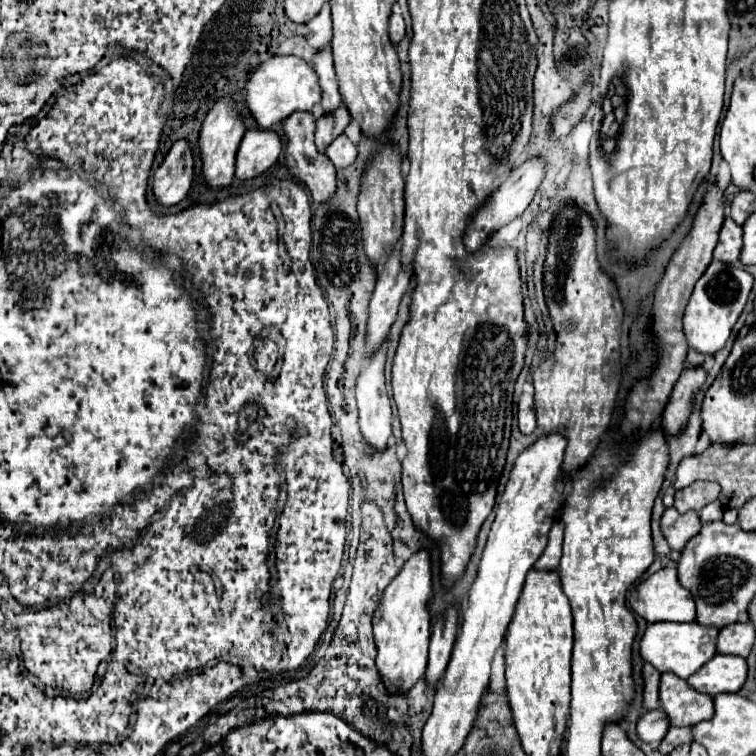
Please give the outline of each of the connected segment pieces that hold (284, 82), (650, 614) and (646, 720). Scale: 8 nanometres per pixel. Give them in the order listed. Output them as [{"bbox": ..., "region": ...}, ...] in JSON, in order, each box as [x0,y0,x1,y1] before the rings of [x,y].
[{"bbox":[244,57,320,129],"region":[[[270,57],[260,63],[248,77],[244,85],[244,105],[260,129],[270,129],[272,125],[284,121],[294,111],[310,111],[320,103],[320,85],[312,67],[298,57]]]},{"bbox":[628,567,696,623],"region":[[[664,567],[644,579],[640,585],[636,585],[628,597],[628,603],[634,613],[644,617],[648,623],[660,623],[660,621],[674,621],[674,623],[690,623],[696,619],[696,607],[692,601],[692,595],[688,589],[684,589],[678,581],[674,567]]]},{"bbox":[636,709,670,745],"region":[[[654,709],[654,711],[646,711],[638,725],[636,725],[636,733],[638,737],[644,741],[644,743],[652,743],[652,745],[658,745],[666,731],[670,729],[670,723],[668,723],[668,715],[660,709]]]}]

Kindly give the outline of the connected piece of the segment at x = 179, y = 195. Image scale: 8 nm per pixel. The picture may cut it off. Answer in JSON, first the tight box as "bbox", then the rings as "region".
{"bbox":[152,141,194,207],"region":[[[188,141],[174,143],[174,147],[168,151],[166,159],[156,169],[152,179],[152,193],[158,205],[174,207],[186,197],[194,177],[192,167],[194,157]]]}

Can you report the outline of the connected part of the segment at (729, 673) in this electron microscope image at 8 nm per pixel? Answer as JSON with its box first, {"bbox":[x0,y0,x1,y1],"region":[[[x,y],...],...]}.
{"bbox":[686,655,748,695],"region":[[[714,655],[706,665],[702,665],[686,683],[706,695],[718,693],[738,693],[746,681],[748,665],[746,659],[738,655]]]}

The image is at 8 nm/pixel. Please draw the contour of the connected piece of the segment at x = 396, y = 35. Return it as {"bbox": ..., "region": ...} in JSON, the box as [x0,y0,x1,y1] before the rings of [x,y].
{"bbox":[388,13,404,45],"region":[[[394,13],[390,15],[390,23],[388,23],[388,35],[390,35],[390,41],[396,45],[404,39],[404,19],[402,15]]]}

